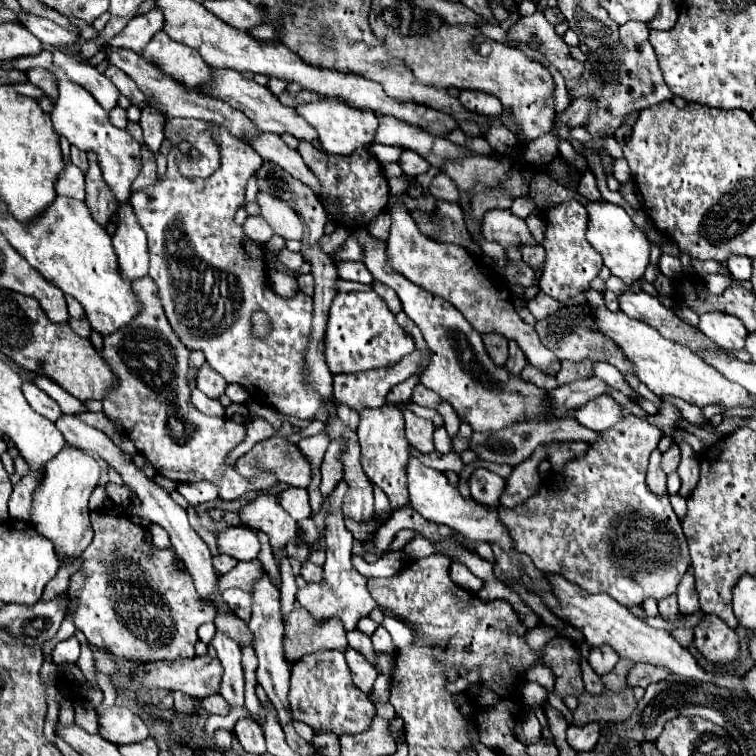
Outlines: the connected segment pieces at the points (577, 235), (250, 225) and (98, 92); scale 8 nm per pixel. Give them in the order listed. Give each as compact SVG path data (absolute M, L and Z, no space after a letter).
M564 201L548 213L544 213L546 223L546 237L542 247L546 249L546 261L544 261L544 273L538 281L540 289L558 299L566 301L586 289L590 289L590 281L598 277L602 269L602 257L596 253L596 249L586 241L586 227L588 227L588 213L582 203L578 201Z
M256 215L256 217L246 217L246 221L244 221L242 227L244 227L244 231L246 231L254 241L260 241L260 243L270 241L270 237L274 235L272 229L268 227L268 223L264 223L264 219L262 219L260 215Z
M56 51L54 53L54 63L64 71L64 75L70 81L76 81L80 87L88 89L88 93L92 93L92 97L106 109L114 109L120 91L114 87L114 83L100 73L96 67L92 65L84 65L84 61L72 61L70 57L64 57L64 53Z

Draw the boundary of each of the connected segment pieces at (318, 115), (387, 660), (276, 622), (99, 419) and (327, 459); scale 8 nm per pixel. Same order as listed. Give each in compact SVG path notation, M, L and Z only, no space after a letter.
M332 99L302 105L296 111L318 131L318 137L326 153L330 155L352 155L356 149L372 145L376 129L378 129L378 117L372 111L360 111Z
M378 655L378 667L382 675L394 675L394 655Z
M264 573L264 577L260 577L260 581L256 581L254 589L252 589L252 619L248 623L250 631L256 637L256 655L258 655L258 669L256 669L256 677L258 683L264 687L268 699L272 701L272 705L278 711L282 729L286 733L286 741L290 747L298 747L304 745L304 741L296 735L294 731L294 721L290 715L290 707L288 707L288 687L290 687L290 665L288 661L284 661L284 649L282 649L282 639L284 639L284 625L282 625L282 615L280 615L280 591L276 589L276 585L272 585L272 579Z
M84 411L84 413L78 413L78 417L84 421L84 423L90 423L92 427L96 427L96 429L100 429L100 431L104 431L116 445L120 445L120 441L122 441L122 435L120 433L116 433L114 431L114 425L106 419L106 415L100 411L100 413L90 413L90 411Z
M332 441L326 455L324 455L324 461L322 461L322 485L320 485L320 491L324 497L328 497L336 483L342 481L342 463L340 463L340 457L342 457L342 451L346 449L346 443L344 441Z

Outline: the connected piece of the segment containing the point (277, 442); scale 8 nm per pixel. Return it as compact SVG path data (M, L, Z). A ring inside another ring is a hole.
M280 435L256 443L246 455L236 461L236 471L242 477L256 477L258 471L276 473L278 483L294 487L308 487L310 483L308 461L296 445L288 443Z

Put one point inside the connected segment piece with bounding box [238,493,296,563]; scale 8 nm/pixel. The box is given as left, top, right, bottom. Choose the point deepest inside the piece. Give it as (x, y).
(265, 514)

